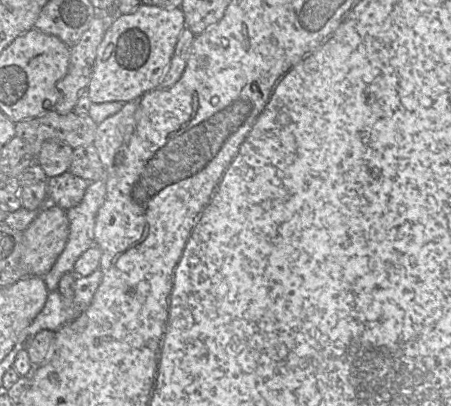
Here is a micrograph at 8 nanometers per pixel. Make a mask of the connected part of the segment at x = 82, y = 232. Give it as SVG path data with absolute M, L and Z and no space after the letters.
M106 179L89 182L80 203L66 210L69 221L67 243L56 263L43 277L49 291L56 291L62 276L74 271L77 259L88 248L96 246L94 239L95 219L105 196Z

